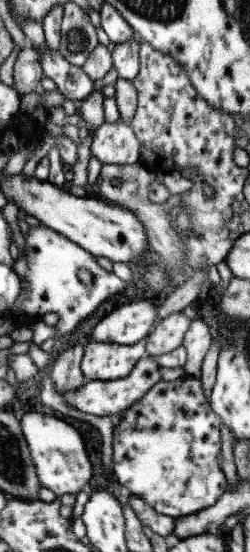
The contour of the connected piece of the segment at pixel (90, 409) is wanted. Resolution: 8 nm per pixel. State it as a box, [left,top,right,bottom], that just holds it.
[62,354,161,415]

